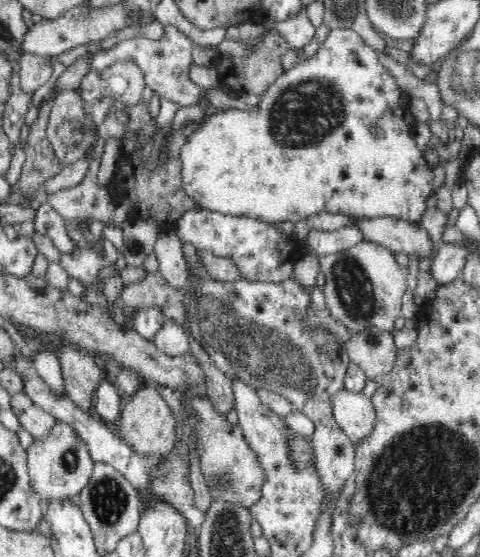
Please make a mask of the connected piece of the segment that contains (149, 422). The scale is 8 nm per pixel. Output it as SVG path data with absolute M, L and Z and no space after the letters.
M141 382L134 395L124 400L121 409L120 423L118 423L120 437L130 445L134 451L142 455L158 455L175 447L176 419L168 403L160 396L158 387L149 382Z

